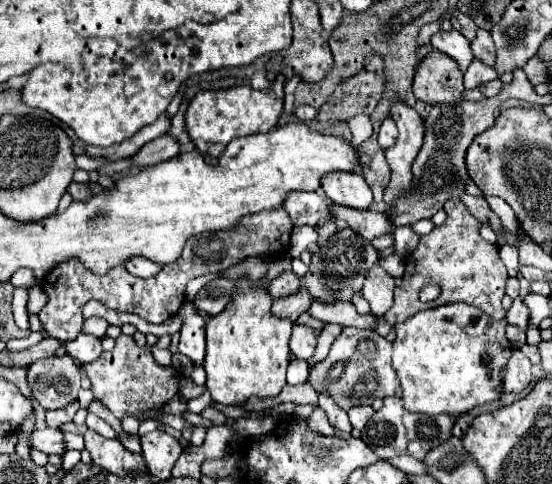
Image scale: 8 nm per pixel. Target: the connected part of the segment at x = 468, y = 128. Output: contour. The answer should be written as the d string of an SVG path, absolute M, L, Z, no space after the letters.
M496 95L482 101L458 101L432 107L426 119L424 145L412 165L414 181L406 195L396 197L392 207L386 209L386 215L392 219L392 229L414 225L420 219L430 219L448 199L456 199L460 193L464 193L464 181L468 179L464 153L476 135L494 125L500 103L502 101Z

